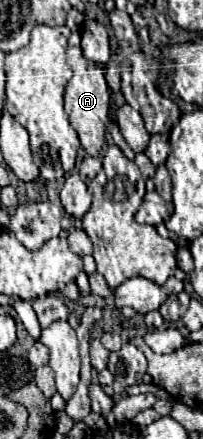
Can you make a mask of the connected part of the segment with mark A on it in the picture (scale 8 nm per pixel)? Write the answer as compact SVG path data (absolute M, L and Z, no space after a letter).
M79 46L67 48L67 64L73 70L73 78L69 80L69 84L65 88L65 114L69 116L71 126L77 130L81 146L85 148L85 152L91 156L99 156L101 146L105 142L105 122L109 120L111 90L105 82L103 68L91 60L87 60L81 54Z

